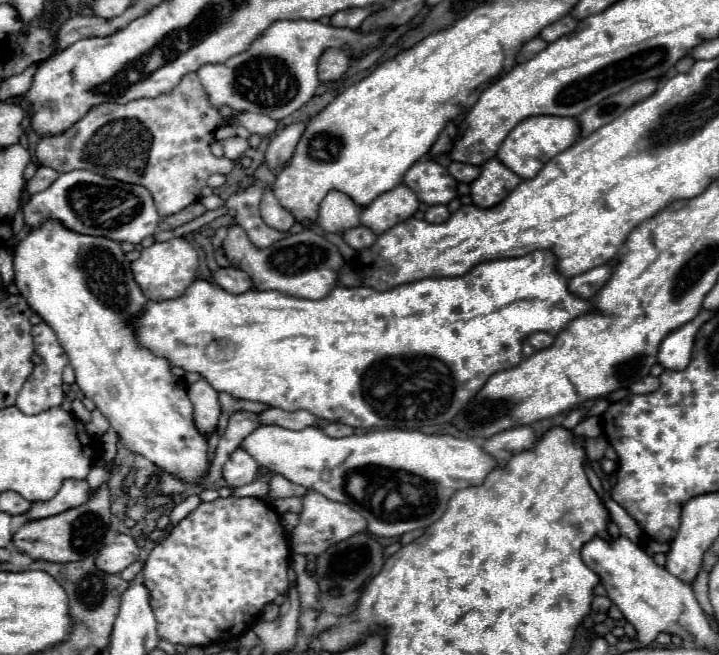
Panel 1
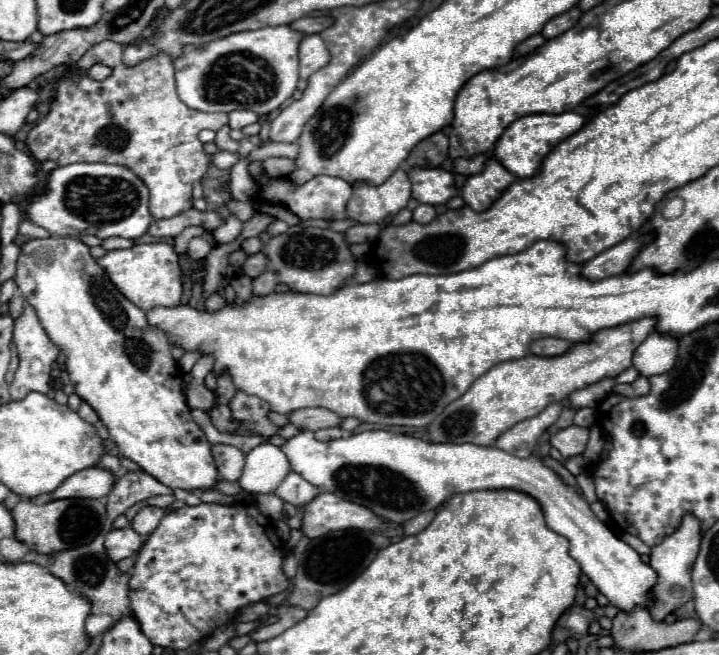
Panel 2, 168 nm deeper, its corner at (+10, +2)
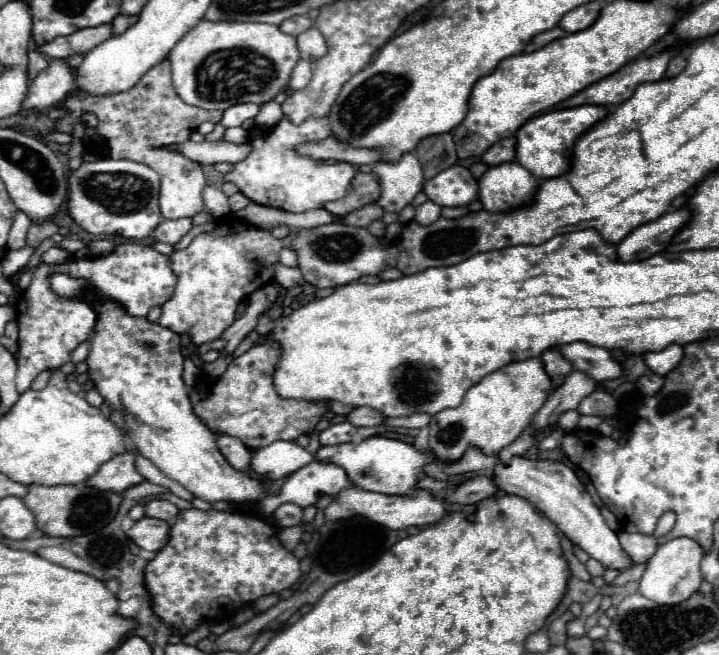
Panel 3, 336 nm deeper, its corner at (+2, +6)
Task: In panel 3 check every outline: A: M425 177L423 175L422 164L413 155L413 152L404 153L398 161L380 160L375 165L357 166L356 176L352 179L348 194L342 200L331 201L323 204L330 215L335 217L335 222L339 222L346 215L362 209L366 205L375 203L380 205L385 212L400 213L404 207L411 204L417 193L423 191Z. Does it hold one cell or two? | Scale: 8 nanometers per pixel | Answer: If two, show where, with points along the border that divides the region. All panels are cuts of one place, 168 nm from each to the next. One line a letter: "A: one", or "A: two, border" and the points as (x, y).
A: two, border (357, 170), (370, 171), (376, 176), (380, 194), (375, 202)

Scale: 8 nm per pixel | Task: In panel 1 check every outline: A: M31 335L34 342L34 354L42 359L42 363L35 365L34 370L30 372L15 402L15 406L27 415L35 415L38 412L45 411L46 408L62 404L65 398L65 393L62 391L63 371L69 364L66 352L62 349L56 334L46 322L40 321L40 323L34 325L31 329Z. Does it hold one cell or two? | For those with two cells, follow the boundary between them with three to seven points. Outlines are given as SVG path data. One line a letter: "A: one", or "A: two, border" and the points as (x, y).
A: one

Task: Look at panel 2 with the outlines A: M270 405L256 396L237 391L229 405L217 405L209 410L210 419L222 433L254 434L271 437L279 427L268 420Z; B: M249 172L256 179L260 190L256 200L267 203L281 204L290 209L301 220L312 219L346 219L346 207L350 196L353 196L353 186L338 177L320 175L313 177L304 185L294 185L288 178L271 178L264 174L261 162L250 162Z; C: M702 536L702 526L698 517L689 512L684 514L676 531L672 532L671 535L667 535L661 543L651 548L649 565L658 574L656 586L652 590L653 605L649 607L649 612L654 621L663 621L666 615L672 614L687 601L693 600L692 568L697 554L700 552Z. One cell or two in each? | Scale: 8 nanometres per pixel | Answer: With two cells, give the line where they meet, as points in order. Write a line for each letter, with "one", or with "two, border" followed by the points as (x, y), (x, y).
A: two, border (229, 405), (231, 414), (240, 423), (235, 430), (236, 433)
B: one
C: one

